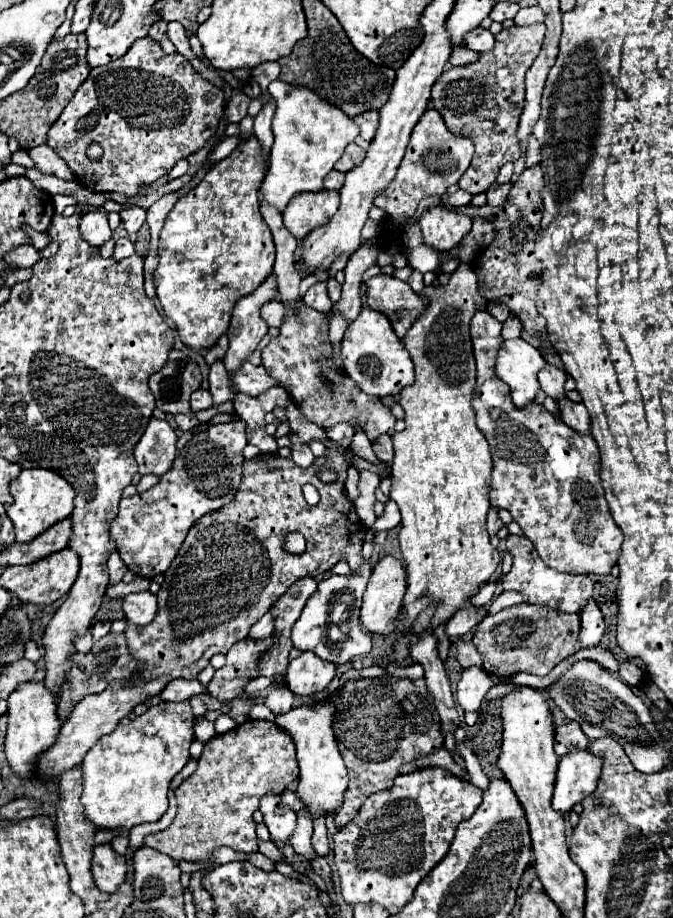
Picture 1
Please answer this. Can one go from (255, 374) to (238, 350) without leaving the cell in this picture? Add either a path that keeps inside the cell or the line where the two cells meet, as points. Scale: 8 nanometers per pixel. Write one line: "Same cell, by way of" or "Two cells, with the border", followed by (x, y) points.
Two cells, with the border (237, 392), (233, 384), (233, 374), (256, 350), (256, 347), (262, 343)

